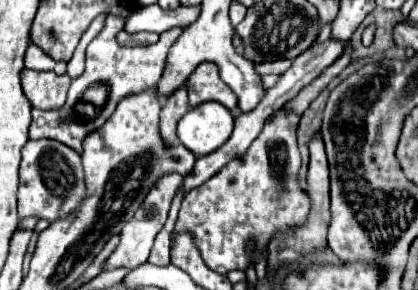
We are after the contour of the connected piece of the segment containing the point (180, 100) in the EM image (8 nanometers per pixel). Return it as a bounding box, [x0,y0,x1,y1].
[159,83,189,143]

